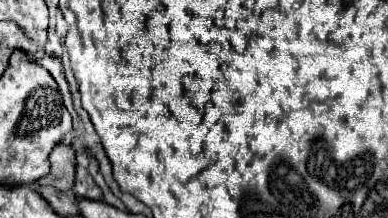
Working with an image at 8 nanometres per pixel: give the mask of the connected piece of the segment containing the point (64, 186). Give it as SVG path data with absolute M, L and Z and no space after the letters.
M60 143L50 153L52 169L46 177L38 181L38 185L52 185L58 191L68 191L74 187L74 169L76 169L76 153L70 143Z

